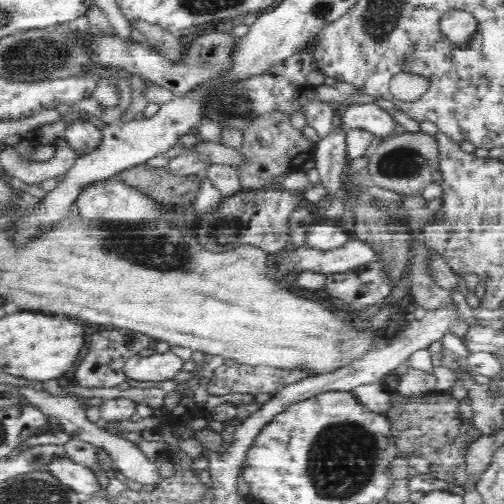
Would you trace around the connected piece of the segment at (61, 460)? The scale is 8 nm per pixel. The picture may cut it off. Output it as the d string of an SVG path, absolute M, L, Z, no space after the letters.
M67 455L55 457L48 464L46 472L62 484L72 487L77 493L83 492L95 496L100 489L100 484L91 468L75 462Z

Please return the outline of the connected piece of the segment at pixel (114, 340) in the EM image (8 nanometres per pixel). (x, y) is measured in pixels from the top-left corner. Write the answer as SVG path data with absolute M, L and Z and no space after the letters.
M99 328L96 334L90 336L90 344L86 354L82 356L80 364L74 370L74 382L80 388L114 388L128 380L128 375L123 371L126 361L139 355L140 350L148 348L152 338L148 335L134 332L128 328Z

